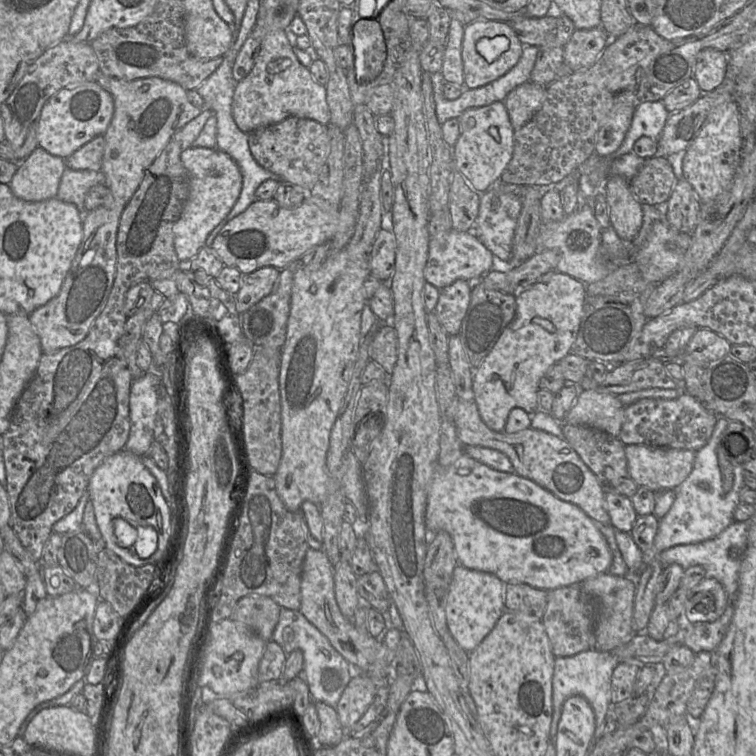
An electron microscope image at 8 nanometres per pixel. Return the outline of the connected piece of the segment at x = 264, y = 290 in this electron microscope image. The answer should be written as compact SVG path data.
M266 266L249 274L242 274L241 285L235 295L235 305L239 314L271 293L279 272L275 267Z

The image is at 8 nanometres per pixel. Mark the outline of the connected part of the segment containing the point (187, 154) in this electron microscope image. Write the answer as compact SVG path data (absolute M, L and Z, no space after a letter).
M216 147L184 149L180 159L189 174L189 194L173 225L174 248L180 262L189 262L204 246L210 232L233 208L242 189L242 174L236 162Z

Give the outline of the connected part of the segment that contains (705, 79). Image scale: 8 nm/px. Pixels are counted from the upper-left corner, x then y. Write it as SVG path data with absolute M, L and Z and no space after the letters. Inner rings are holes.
M716 49L701 50L694 65L693 78L702 93L710 93L720 87L727 69L727 53Z

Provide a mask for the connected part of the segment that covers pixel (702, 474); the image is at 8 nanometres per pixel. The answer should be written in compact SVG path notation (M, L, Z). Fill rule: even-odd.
M718 416L717 423L708 440L708 442L695 453L693 468L687 478L675 489L675 499L669 511L659 519L657 532L655 534L651 547L642 551L643 566L654 560L665 549L671 548L681 544L693 544L703 542L716 537L725 528L727 528L733 521L733 513L736 506L740 503L739 493L745 487L743 480L742 464L733 465L733 483L729 492L723 490L723 478L718 464L717 446L720 442L723 431L728 425L729 420L724 416ZM701 482L708 482L710 484L709 490L703 490L699 484Z

